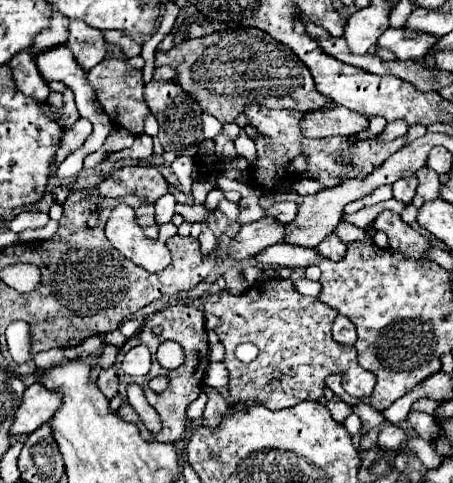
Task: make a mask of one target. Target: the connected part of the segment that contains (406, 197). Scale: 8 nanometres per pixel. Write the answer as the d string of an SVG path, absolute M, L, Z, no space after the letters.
M415 175L413 177L405 177L405 179L399 179L399 181L393 183L393 195L401 203L411 203L413 201L413 195L415 195L415 187L417 187Z

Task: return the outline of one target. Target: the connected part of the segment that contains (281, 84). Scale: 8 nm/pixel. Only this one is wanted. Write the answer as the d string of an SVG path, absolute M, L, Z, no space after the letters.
M227 27L225 31L215 31L199 39L187 39L179 45L173 45L165 53L157 51L155 65L175 67L177 69L175 81L201 105L203 111L209 111L221 123L235 121L235 117L243 113L243 107L251 103L267 105L271 109L295 109L301 113L309 113L309 111L321 109L327 101L325 95L321 95L315 89L313 77L305 67L305 63L301 63L301 59L297 59L297 55L293 55L289 47L285 47L283 43L277 43L261 29L253 29L253 27Z

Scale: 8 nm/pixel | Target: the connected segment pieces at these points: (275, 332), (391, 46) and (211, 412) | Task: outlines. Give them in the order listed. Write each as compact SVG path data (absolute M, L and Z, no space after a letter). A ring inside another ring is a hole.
M271 279L271 281L257 281L253 287L239 295L231 295L227 291L215 291L205 301L205 311L219 317L219 325L215 327L215 333L219 335L219 341L225 347L225 367L229 369L229 385L227 389L235 397L235 401L243 403L263 403L269 409L285 409L293 407L301 401L313 401L323 395L325 389L325 377L333 373L341 373L343 369L355 369L357 373L365 373L365 369L359 371L357 363L357 351L351 345L341 345L331 339L331 325L337 317L337 309L321 303L317 297L305 297L299 295L289 279ZM239 343L253 343L259 347L259 357L253 363L241 363L235 357L235 347Z
M387 29L377 45L387 47L399 59L421 59L437 43L435 35L409 35L405 29Z
M203 385L203 391L205 391L207 397L209 397L207 407L205 407L205 413L203 413L205 425L215 429L215 427L221 423L221 419L223 419L225 415L229 415L229 403L227 403L227 399L225 399L217 389L211 389L211 387Z

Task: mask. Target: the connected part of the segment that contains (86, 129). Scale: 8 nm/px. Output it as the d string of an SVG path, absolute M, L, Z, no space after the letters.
M80 117L71 127L70 131L65 129L59 149L57 150L57 157L55 159L55 166L59 166L70 151L75 151L80 148L85 142L86 138L91 134L93 126L87 119Z

